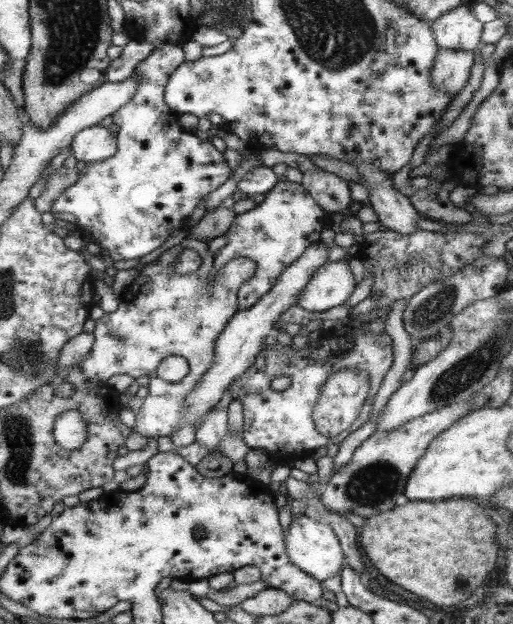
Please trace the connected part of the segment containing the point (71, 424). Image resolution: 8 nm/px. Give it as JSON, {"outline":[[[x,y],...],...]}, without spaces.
{"outline":[[[78,410],[61,414],[56,418],[52,436],[55,443],[66,450],[75,450],[82,447],[87,437],[82,414]]]}

